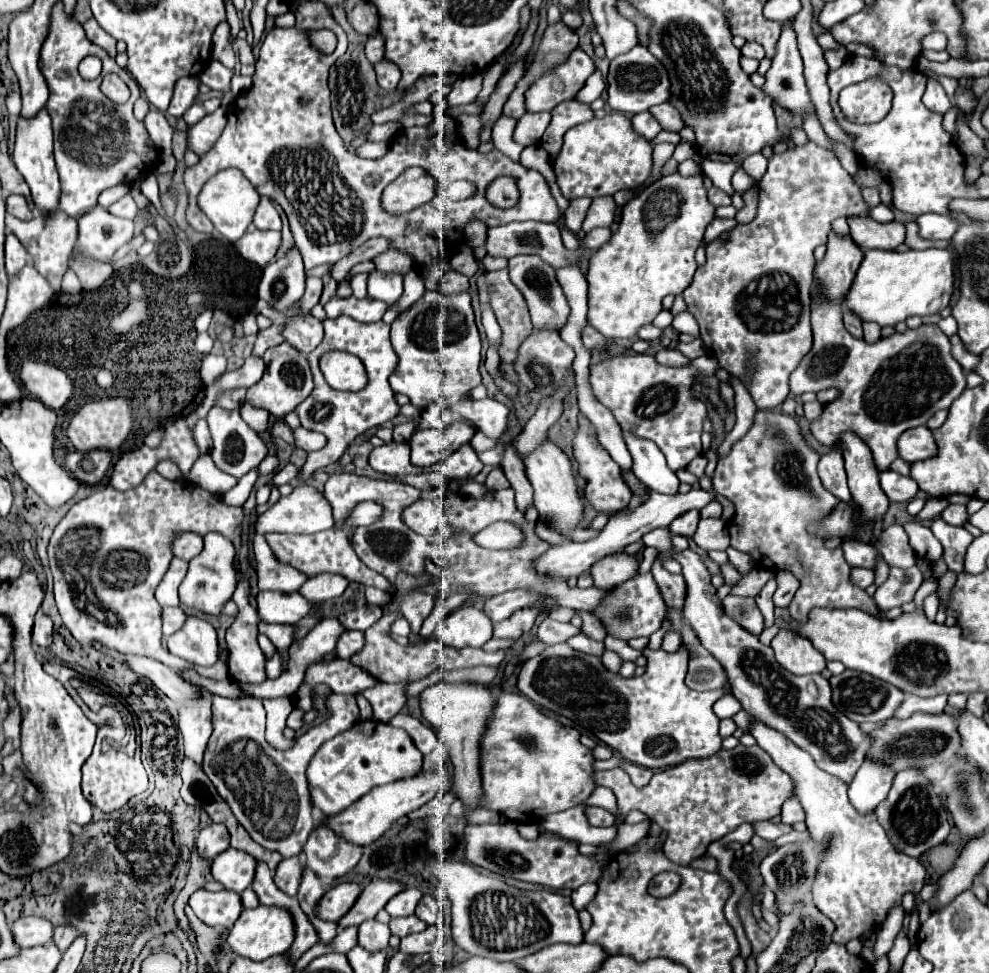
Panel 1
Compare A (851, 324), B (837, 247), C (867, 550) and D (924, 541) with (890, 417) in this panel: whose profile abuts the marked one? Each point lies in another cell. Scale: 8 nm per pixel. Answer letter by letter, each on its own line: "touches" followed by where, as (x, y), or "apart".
A: touches (846, 328)
B: touches (824, 293)
C: apart
D: apart

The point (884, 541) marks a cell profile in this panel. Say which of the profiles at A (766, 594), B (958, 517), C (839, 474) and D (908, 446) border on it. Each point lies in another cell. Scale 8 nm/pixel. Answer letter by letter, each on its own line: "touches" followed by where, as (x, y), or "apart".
A: apart
B: apart
C: apart
D: apart

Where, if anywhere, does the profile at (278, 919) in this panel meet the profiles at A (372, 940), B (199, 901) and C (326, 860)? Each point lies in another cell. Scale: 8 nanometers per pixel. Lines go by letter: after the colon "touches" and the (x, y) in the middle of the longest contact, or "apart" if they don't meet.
A: apart
B: touches (235, 921)
C: apart

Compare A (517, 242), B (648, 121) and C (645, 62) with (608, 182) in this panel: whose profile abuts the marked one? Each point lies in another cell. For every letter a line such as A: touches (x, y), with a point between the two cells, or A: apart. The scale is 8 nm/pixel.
A: apart
B: touches (637, 132)
C: touches (619, 112)

